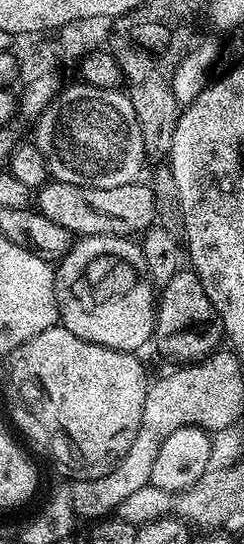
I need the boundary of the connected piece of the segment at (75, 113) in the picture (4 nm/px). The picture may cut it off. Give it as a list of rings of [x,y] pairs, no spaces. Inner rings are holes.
[[[75,83],[69,89],[49,100],[36,125],[34,144],[36,152],[44,158],[44,168],[55,180],[74,183],[82,187],[122,187],[133,184],[146,164],[142,147],[142,131],[138,131],[138,119],[127,92],[115,89],[99,89],[93,85]]]

